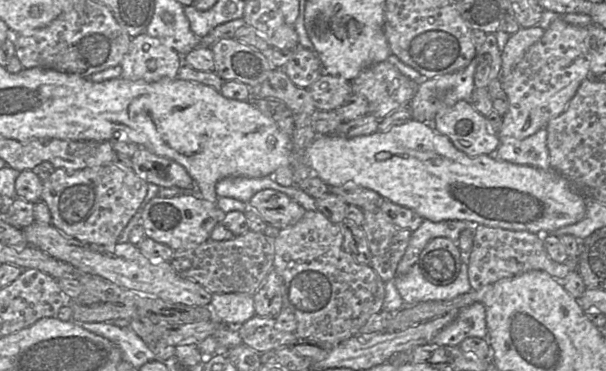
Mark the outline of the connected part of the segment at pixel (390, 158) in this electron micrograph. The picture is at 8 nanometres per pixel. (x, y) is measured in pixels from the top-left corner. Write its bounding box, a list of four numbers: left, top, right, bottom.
[306,119,586,234]

